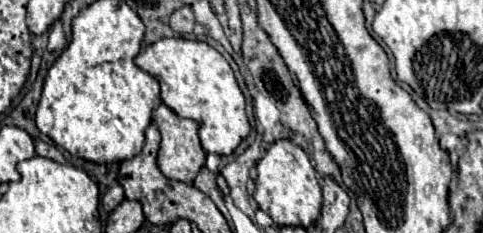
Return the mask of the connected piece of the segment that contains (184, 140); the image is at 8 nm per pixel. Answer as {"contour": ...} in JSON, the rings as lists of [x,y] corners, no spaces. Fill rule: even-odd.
{"contour":[[[165,104],[157,106],[155,124],[157,124],[159,132],[161,132],[161,148],[159,148],[159,156],[157,156],[159,170],[171,180],[191,184],[195,180],[195,176],[199,174],[199,170],[203,168],[203,164],[205,164],[205,150],[201,148],[201,142],[199,142],[199,136],[197,136],[199,126],[193,120],[179,118]]]}

